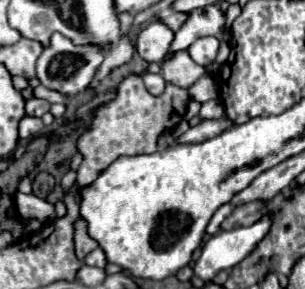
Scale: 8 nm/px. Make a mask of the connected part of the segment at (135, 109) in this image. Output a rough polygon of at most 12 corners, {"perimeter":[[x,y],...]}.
{"perimeter":[[140,75],[94,111],[78,137],[78,189],[118,157],[156,153],[190,101],[218,97],[212,77],[152,97]]}

